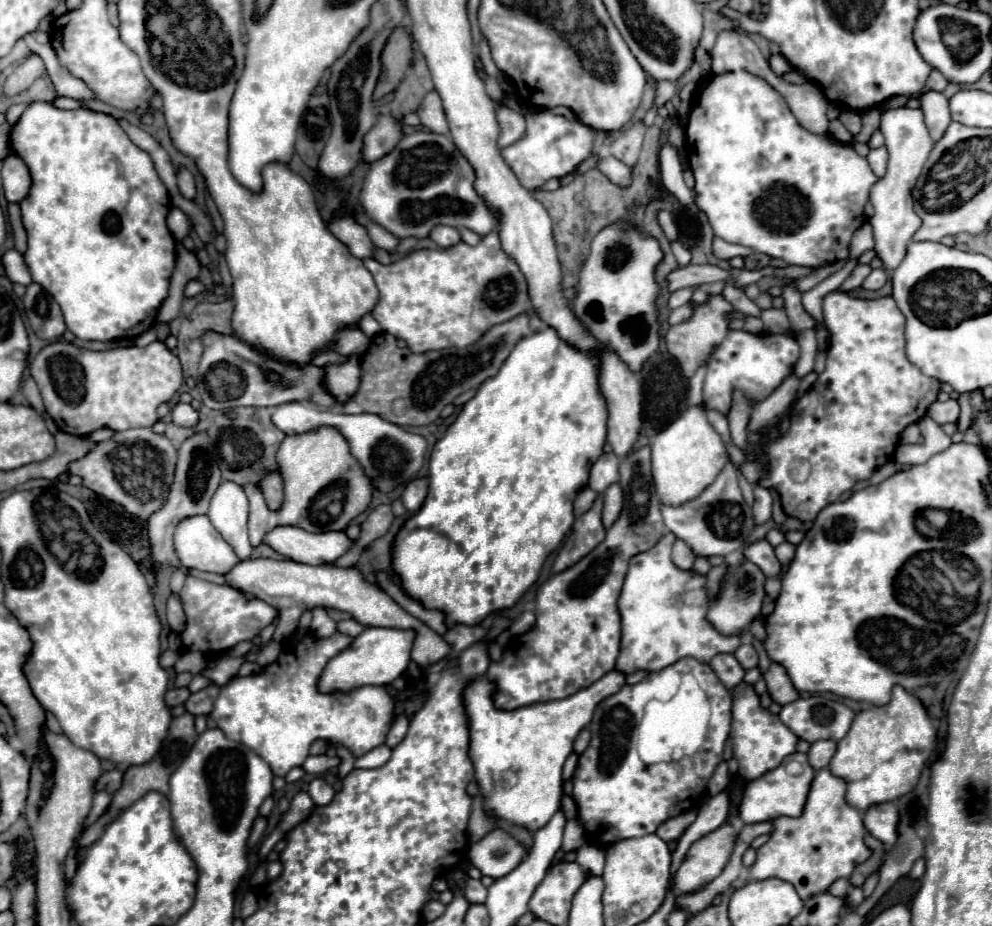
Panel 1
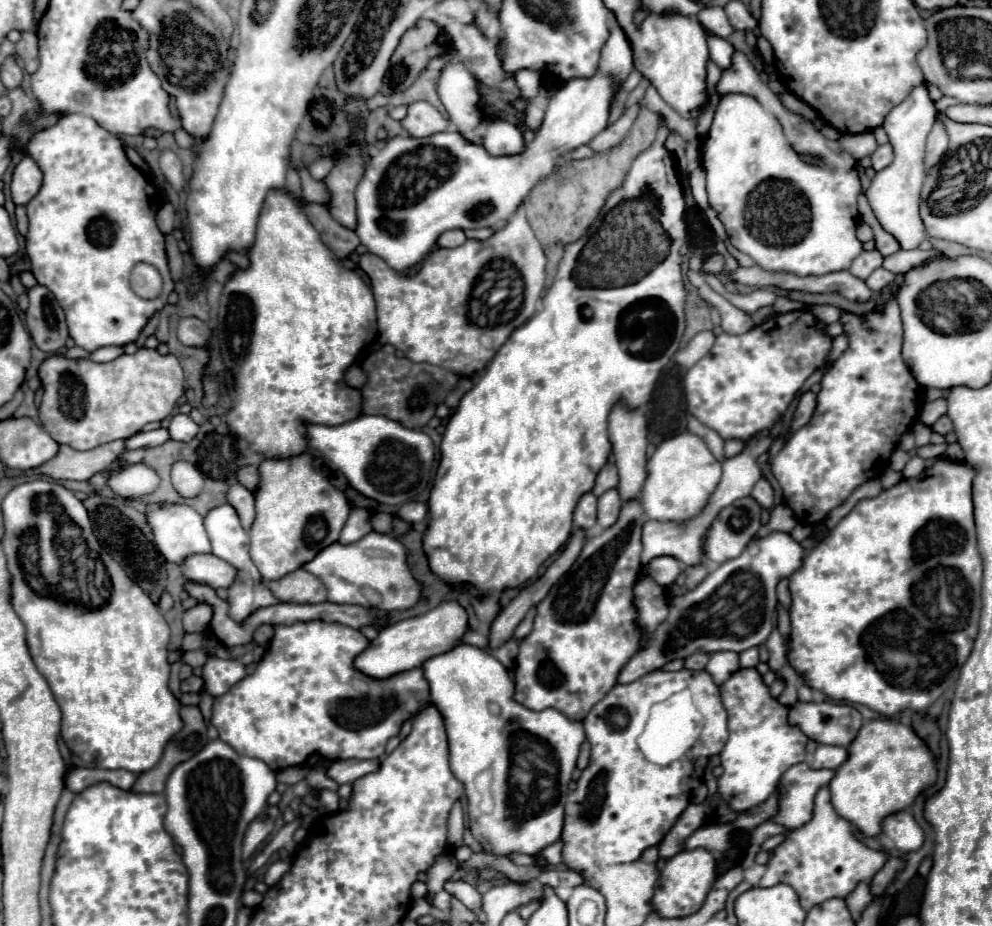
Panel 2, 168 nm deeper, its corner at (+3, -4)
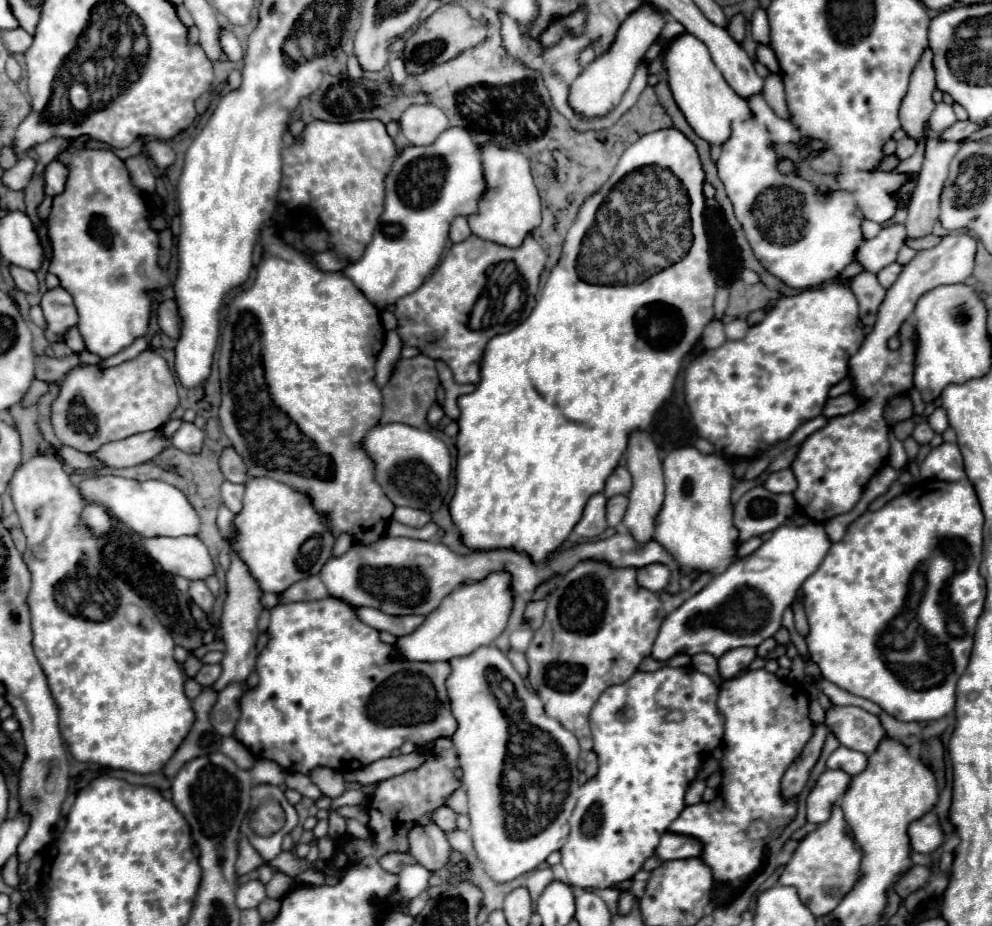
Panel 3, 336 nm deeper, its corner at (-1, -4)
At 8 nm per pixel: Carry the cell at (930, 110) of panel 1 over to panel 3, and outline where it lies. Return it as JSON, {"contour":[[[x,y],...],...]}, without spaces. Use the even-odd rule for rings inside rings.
{"contour":[[[936,135],[928,137],[926,153],[924,153],[924,163],[922,163],[922,169],[920,169],[920,175],[918,175],[918,185],[916,185],[914,195],[912,195],[910,207],[908,207],[908,219],[904,223],[904,227],[906,227],[906,231],[908,231],[910,237],[928,235],[932,231],[934,223],[938,221],[940,191],[942,191],[946,175],[948,175],[948,163],[950,163],[950,159],[954,157],[956,151],[958,151],[958,145],[954,141],[944,141],[944,139],[936,137]]]}

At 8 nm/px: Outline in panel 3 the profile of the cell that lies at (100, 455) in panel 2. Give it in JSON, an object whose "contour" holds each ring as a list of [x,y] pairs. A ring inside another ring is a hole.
{"contour":[[[146,431],[138,433],[120,441],[112,441],[102,445],[98,451],[90,453],[90,457],[98,459],[102,465],[120,469],[120,467],[132,467],[144,461],[150,461],[160,453],[170,441],[160,435],[160,431]]]}

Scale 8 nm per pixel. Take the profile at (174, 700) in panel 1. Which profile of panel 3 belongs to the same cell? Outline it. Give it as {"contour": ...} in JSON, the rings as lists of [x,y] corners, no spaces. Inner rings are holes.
{"contour":[[[202,665],[202,669],[196,673],[196,681],[202,685],[202,687],[210,687],[218,677],[220,677],[220,665]]]}

